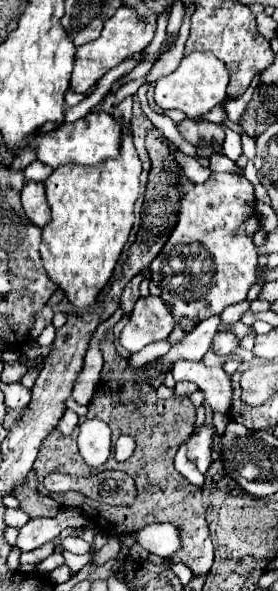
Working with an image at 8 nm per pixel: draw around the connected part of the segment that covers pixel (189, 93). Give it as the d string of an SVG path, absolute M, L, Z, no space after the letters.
M192 52L182 58L180 66L172 74L156 80L154 102L162 110L182 110L188 118L198 120L202 114L210 112L214 106L224 104L226 88L228 88L228 70L224 62L210 52Z

